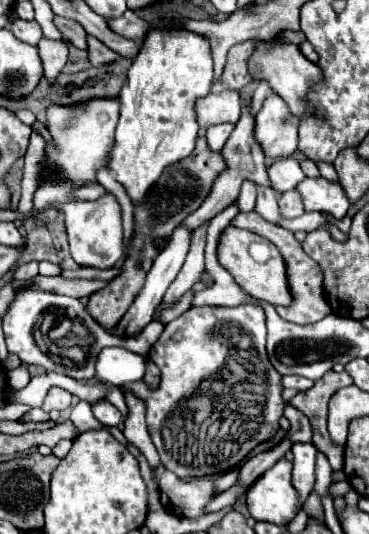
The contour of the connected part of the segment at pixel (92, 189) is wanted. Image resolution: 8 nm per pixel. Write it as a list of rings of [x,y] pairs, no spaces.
[[[88,184],[82,190],[78,190],[78,198],[80,200],[96,200],[98,196],[102,196],[106,190],[100,184]]]

